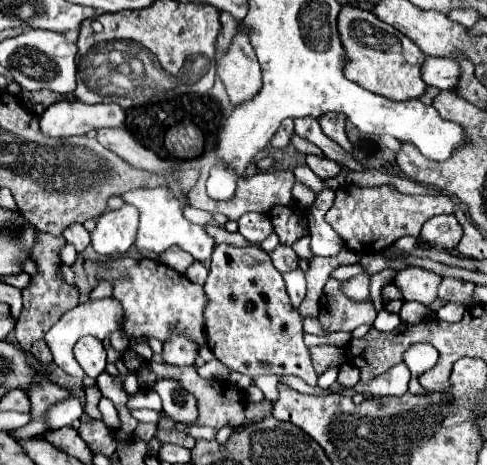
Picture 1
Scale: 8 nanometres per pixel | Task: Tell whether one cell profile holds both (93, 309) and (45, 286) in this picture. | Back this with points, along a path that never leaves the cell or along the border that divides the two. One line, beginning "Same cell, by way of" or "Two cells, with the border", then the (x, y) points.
Two cells, with the border (48, 332), (52, 325), (55, 325), (61, 319), (61, 316), (65, 315), (65, 312), (72, 310), (77, 304), (80, 304)

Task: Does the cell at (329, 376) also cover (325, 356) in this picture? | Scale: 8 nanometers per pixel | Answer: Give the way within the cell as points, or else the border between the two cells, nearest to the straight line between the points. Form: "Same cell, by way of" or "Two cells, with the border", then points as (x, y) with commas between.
Two cells, with the border (318, 375), (322, 374), (329, 366), (337, 365), (338, 367), (340, 367)

